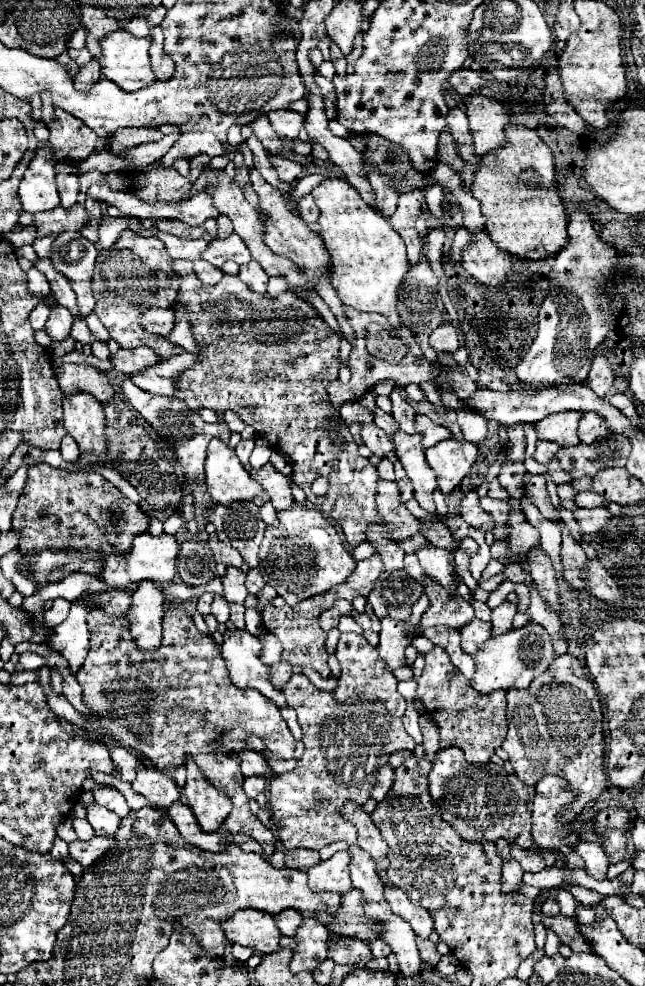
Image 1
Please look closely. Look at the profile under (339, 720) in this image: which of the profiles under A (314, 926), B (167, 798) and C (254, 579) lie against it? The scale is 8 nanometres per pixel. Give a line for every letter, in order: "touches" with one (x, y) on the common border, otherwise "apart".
A: apart
B: apart
C: apart

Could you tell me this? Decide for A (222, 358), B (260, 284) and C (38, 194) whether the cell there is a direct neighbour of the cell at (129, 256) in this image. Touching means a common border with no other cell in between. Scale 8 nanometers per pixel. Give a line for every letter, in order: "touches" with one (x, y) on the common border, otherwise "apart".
A: touches (177, 291)
B: apart
C: apart

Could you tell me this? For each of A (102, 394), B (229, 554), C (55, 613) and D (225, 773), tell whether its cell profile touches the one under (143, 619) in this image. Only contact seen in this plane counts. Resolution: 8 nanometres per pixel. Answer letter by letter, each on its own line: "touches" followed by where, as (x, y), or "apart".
A: apart
B: apart
C: apart
D: touches (136, 639)

